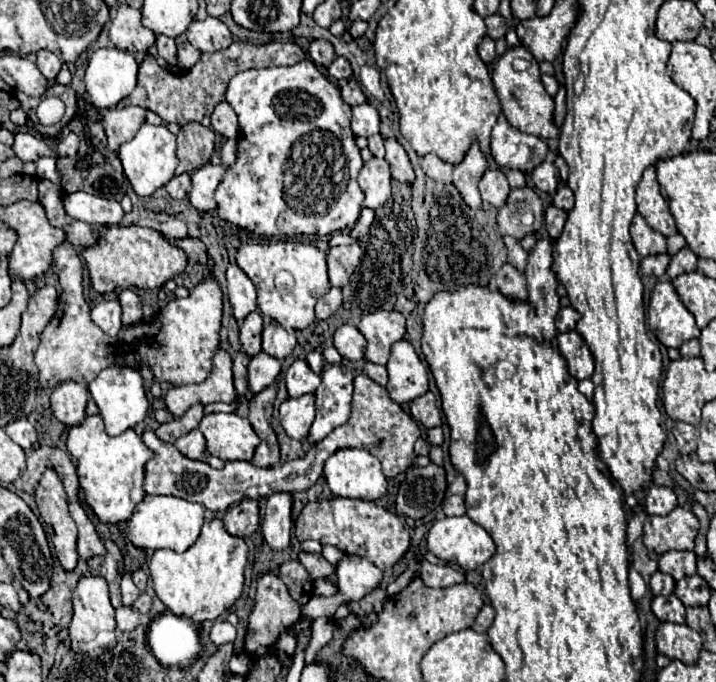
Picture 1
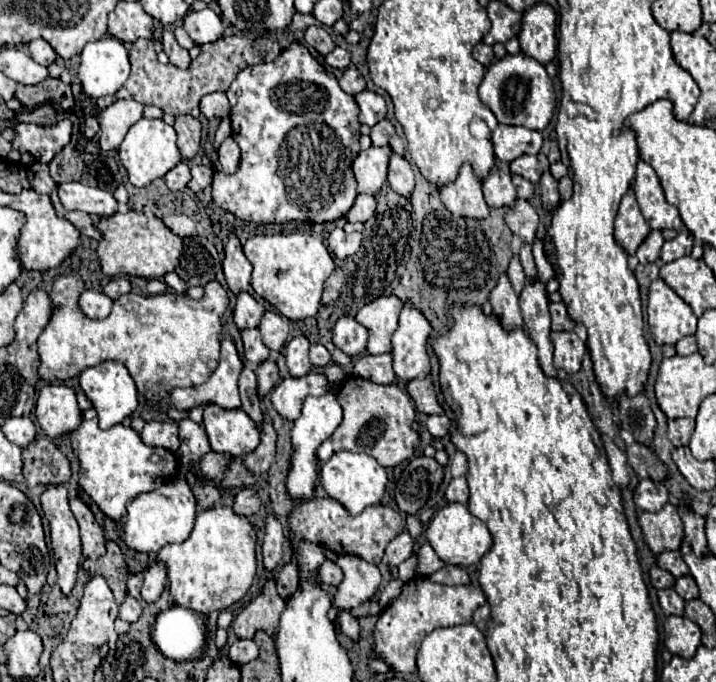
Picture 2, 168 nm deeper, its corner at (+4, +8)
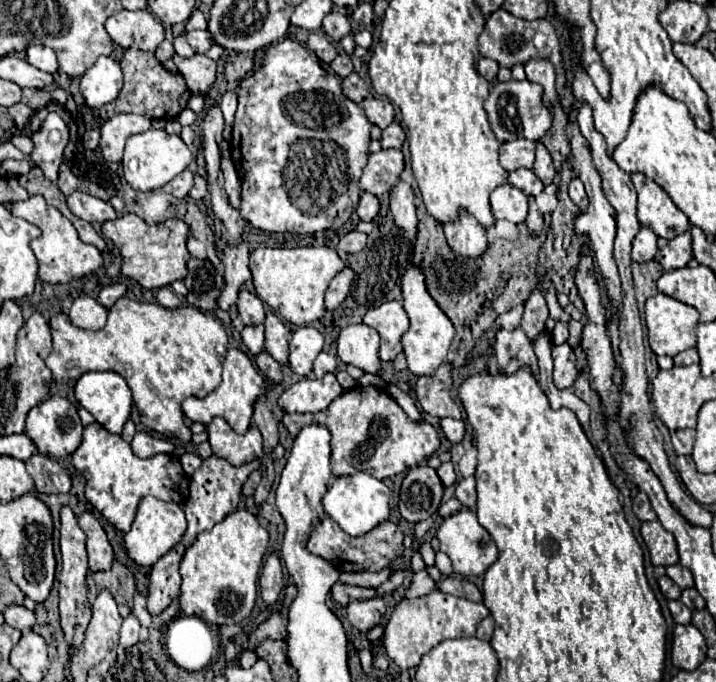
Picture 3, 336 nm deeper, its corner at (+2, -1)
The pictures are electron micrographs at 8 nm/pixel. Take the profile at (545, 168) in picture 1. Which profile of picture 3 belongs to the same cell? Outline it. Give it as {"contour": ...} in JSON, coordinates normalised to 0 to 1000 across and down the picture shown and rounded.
{"contour":[[[721,248],[721,251],[715,251],[709,257],[709,268],[723,274],[726,280],[732,280],[735,286],[746,286],[746,289],[751,289],[757,283],[757,277],[760,277],[757,265],[746,257],[743,248]]]}

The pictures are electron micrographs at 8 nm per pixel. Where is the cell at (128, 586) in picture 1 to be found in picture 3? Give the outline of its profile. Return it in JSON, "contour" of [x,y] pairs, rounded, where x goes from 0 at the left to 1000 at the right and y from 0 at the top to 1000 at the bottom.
{"contour":[[[182,899],[173,913],[170,913],[170,925],[168,925],[168,946],[170,949],[184,949],[193,940],[193,928],[196,928],[196,913],[193,908]]]}

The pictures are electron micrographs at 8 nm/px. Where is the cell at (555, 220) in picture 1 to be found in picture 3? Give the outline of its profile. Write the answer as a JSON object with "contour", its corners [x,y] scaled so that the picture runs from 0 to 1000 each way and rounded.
{"contour":[[[751,207],[751,218],[749,218],[749,239],[746,239],[746,248],[743,248],[751,262],[760,268],[760,271],[768,271],[777,260],[777,248],[771,242],[771,233],[768,233],[768,224],[763,221],[763,216]]]}

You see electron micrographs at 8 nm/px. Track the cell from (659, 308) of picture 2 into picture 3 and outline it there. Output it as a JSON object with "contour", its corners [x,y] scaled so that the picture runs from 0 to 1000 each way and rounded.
{"contour":[[[927,430],[902,441],[902,479],[908,512],[916,521],[947,521],[972,506],[975,456]]]}

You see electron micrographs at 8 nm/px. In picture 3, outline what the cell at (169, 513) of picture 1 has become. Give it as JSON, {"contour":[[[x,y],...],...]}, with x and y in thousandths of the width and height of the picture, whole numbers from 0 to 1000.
{"contour":[[[201,729],[190,746],[190,758],[184,767],[184,776],[173,784],[173,799],[184,823],[193,828],[215,828],[226,814],[232,814],[254,787],[260,779],[260,758],[257,758],[257,740],[249,738],[229,738],[218,729]]]}

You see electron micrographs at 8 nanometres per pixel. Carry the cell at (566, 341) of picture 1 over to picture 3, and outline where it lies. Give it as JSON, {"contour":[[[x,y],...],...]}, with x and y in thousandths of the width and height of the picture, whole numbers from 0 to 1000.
{"contour":[[[793,503],[774,506],[771,509],[771,523],[774,523],[774,562],[777,562],[777,567],[779,570],[799,567],[804,553],[807,553],[802,512]]]}

